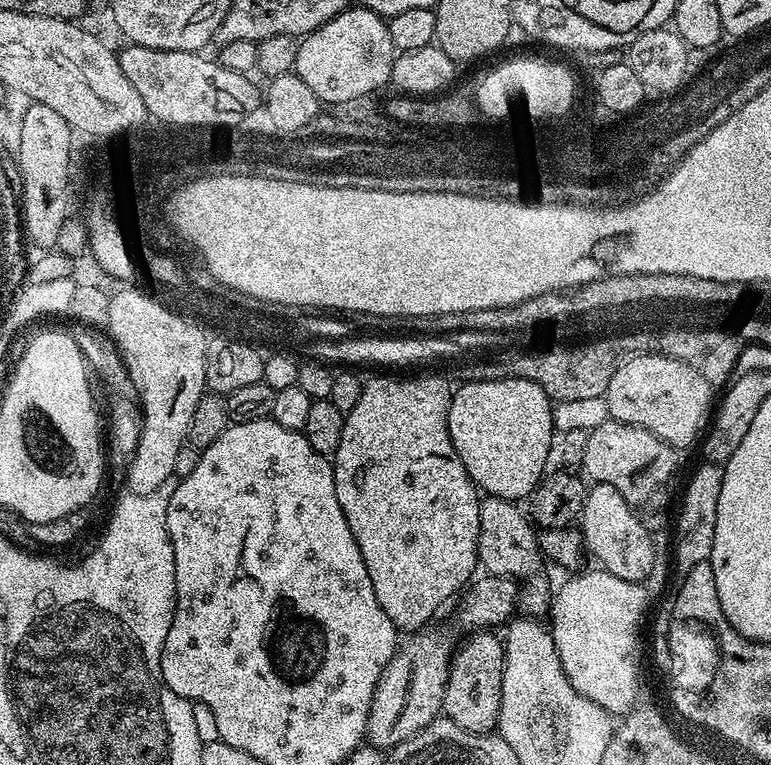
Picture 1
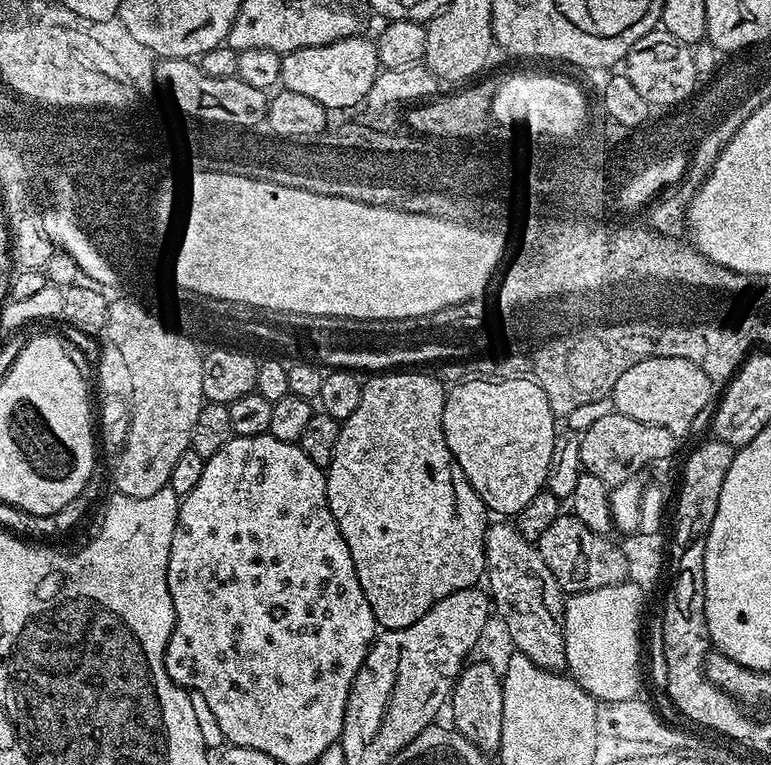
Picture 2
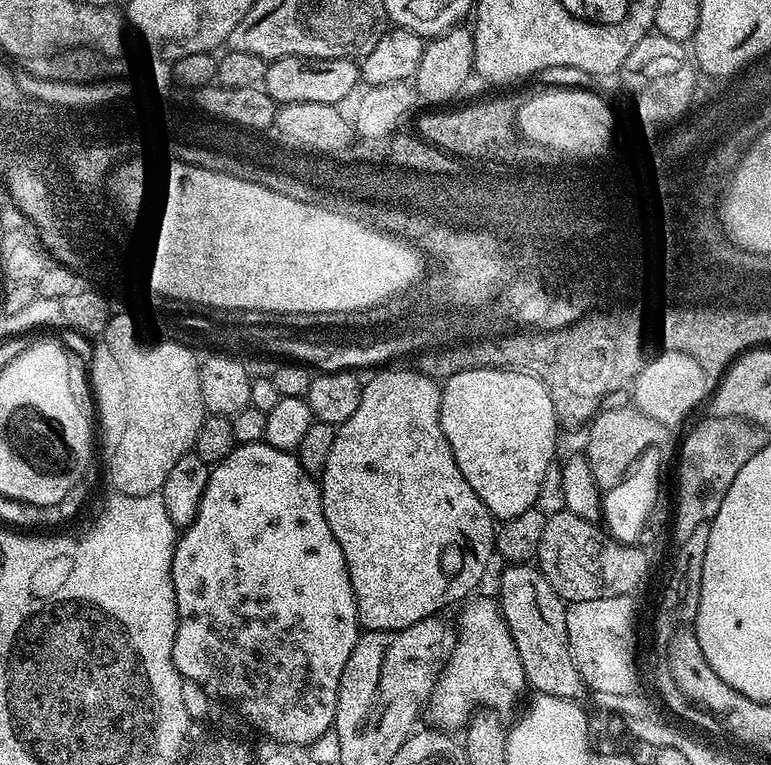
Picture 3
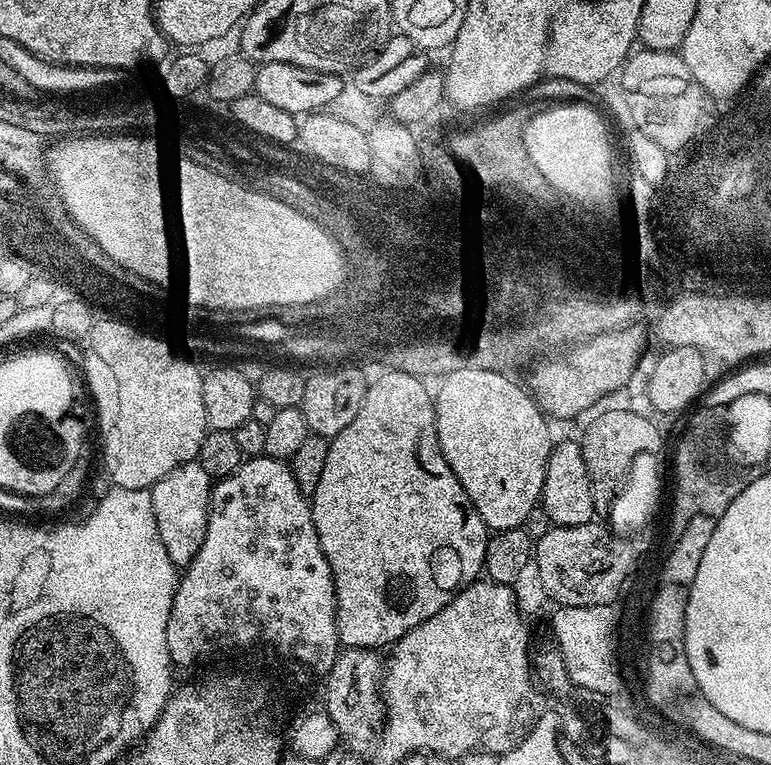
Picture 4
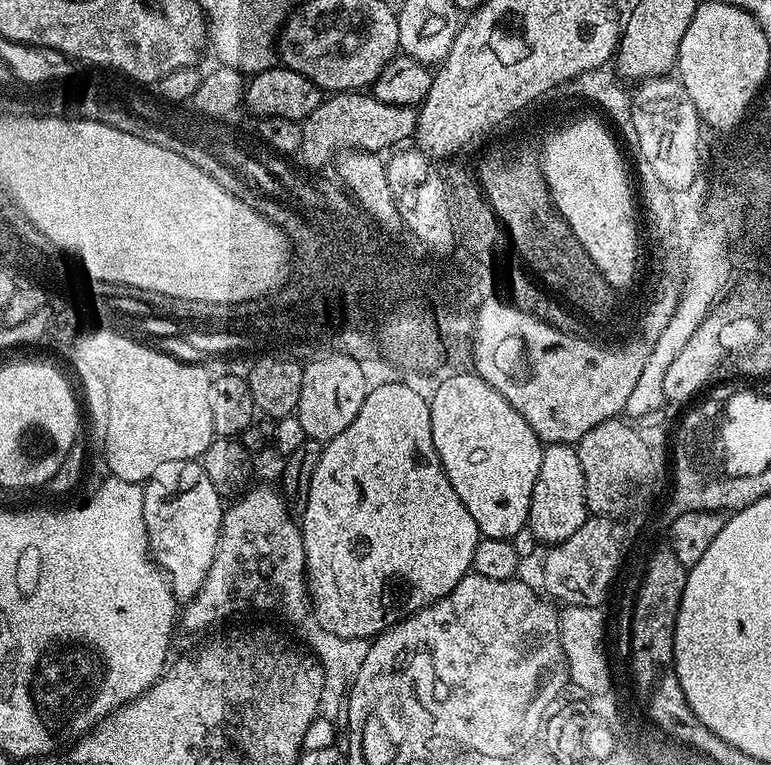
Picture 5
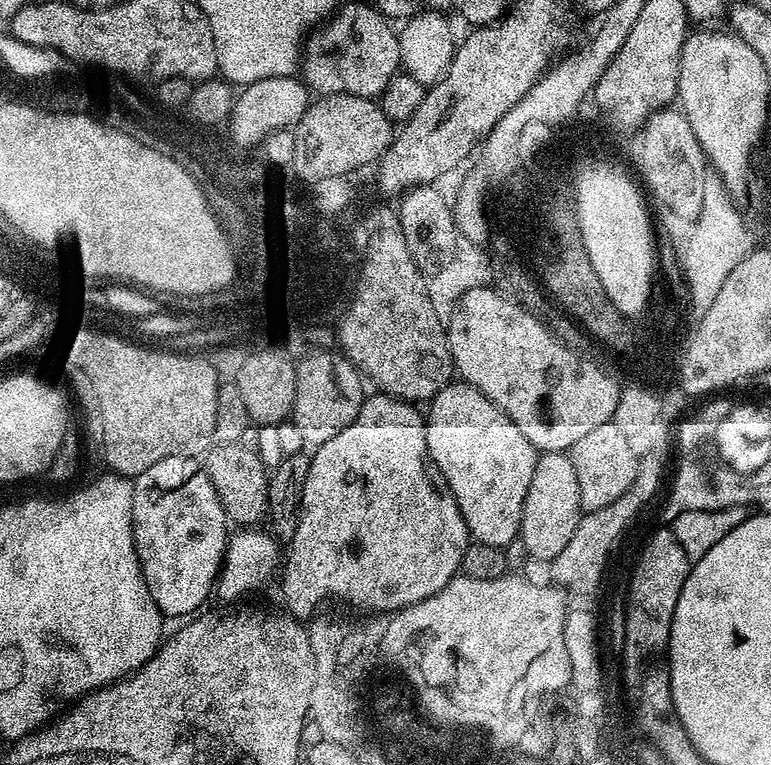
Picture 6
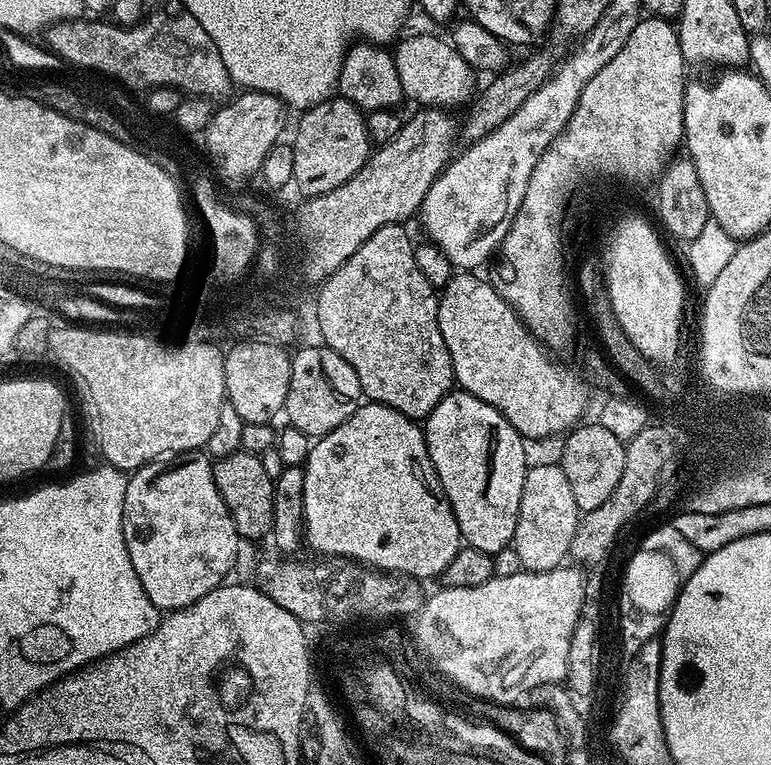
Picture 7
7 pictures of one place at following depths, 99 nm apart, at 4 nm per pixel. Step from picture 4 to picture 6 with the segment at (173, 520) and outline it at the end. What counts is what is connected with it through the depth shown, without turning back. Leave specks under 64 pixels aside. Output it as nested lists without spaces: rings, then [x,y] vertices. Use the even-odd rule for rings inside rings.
[[[167,456],[159,467],[147,468],[135,477],[132,486],[132,539],[136,541],[140,569],[161,613],[168,618],[188,618],[205,607],[203,604],[208,595],[213,595],[220,570],[224,567],[224,552],[230,539],[230,521],[222,510],[222,502],[218,502],[218,494],[214,494],[210,478],[202,470],[192,472],[192,464],[191,456]],[[168,480],[177,480],[177,484],[164,489]]]

